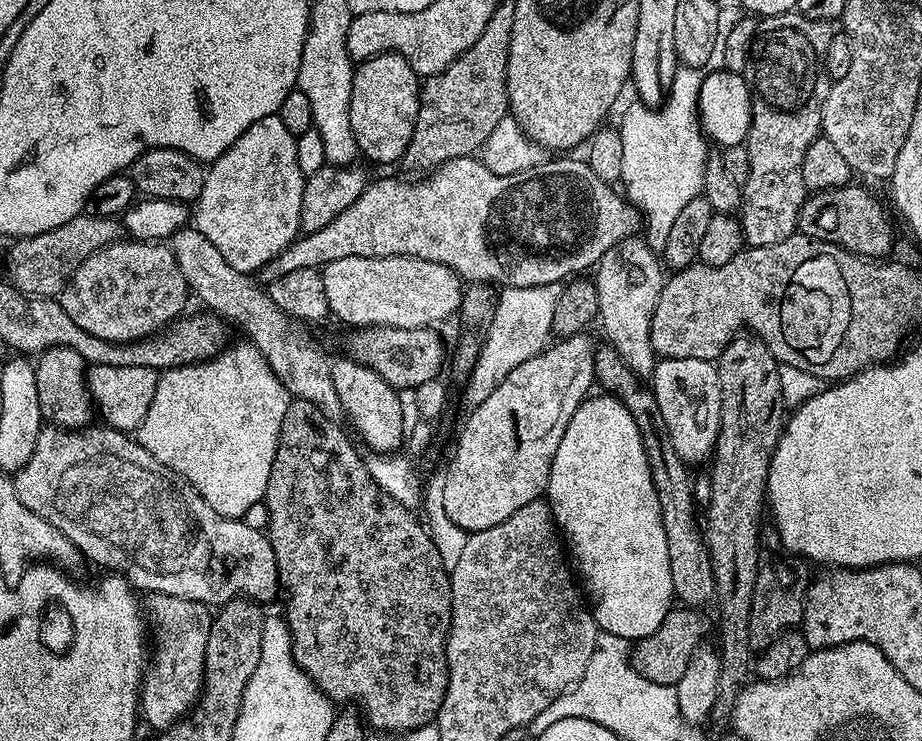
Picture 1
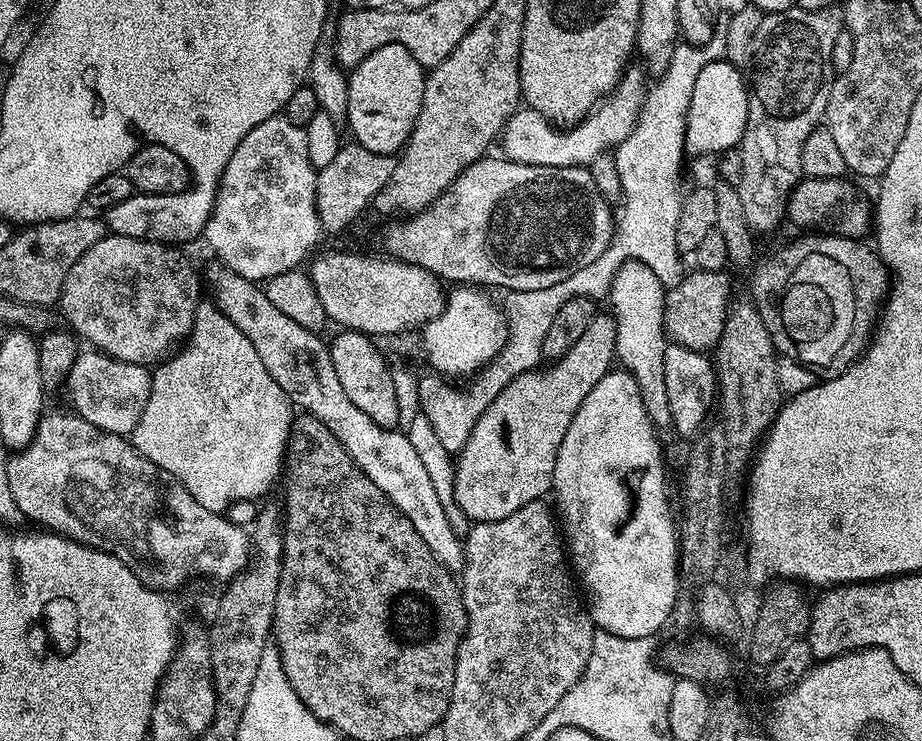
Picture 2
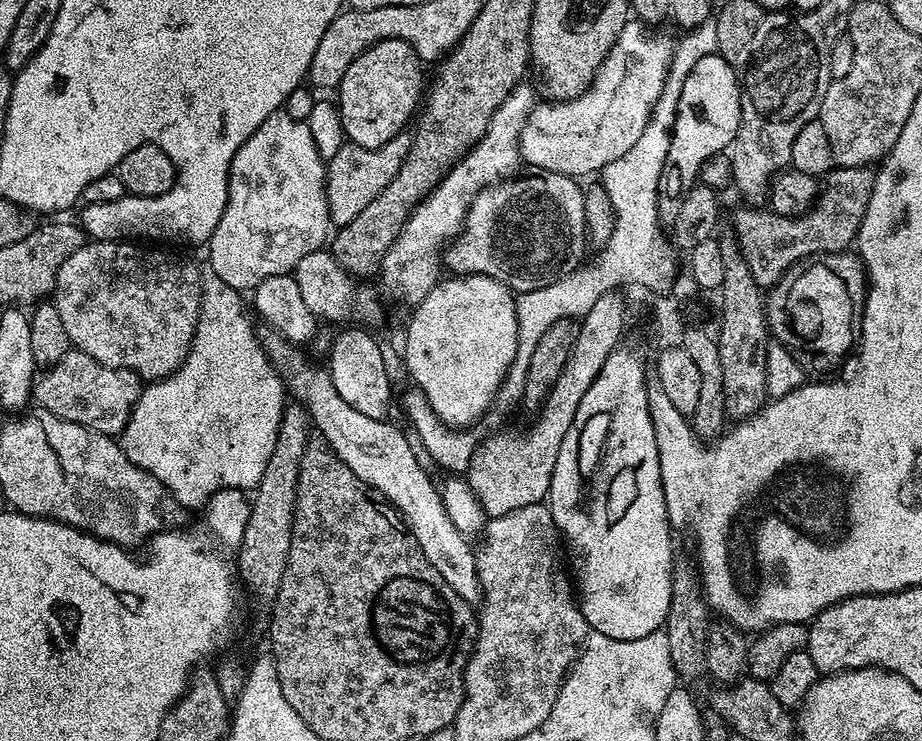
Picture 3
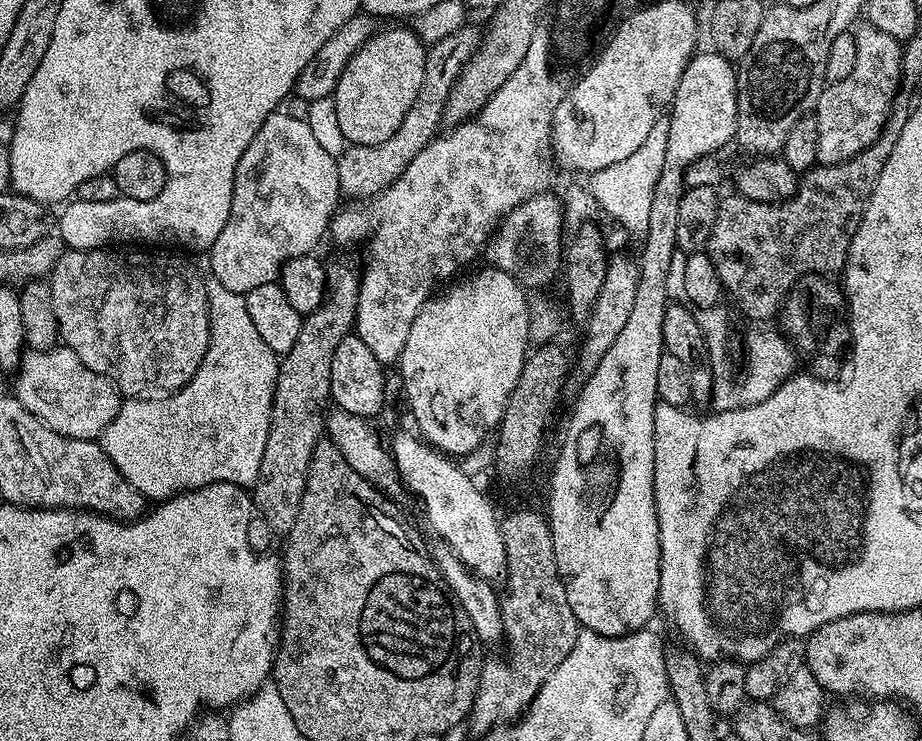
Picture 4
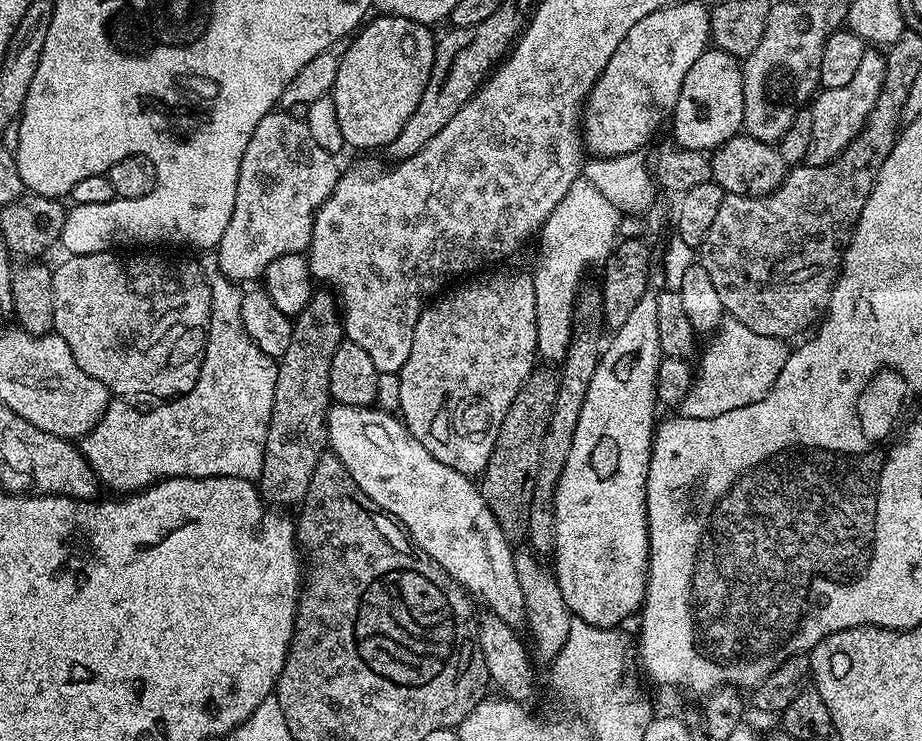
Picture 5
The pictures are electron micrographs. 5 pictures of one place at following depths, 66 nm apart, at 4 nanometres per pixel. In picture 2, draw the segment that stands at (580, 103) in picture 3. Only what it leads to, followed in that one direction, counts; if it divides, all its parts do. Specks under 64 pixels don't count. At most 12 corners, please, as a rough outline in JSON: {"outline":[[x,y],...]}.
{"outline":[[629,67],[579,124],[521,107],[503,159],[588,166],[636,125],[645,73]]}

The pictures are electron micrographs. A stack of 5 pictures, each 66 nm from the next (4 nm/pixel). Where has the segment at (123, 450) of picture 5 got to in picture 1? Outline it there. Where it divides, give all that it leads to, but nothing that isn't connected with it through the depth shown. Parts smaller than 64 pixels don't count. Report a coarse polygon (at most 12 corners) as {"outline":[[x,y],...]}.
{"outline":[[251,342],[161,371],[134,433],[218,514],[264,499],[290,403]]}

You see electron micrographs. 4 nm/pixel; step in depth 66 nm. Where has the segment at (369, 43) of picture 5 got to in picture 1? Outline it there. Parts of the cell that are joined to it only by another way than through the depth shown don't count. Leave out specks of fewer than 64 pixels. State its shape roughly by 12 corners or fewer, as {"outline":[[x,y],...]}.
{"outline":[[397,52],[359,61],[350,126],[376,164],[403,161],[421,77]]}

